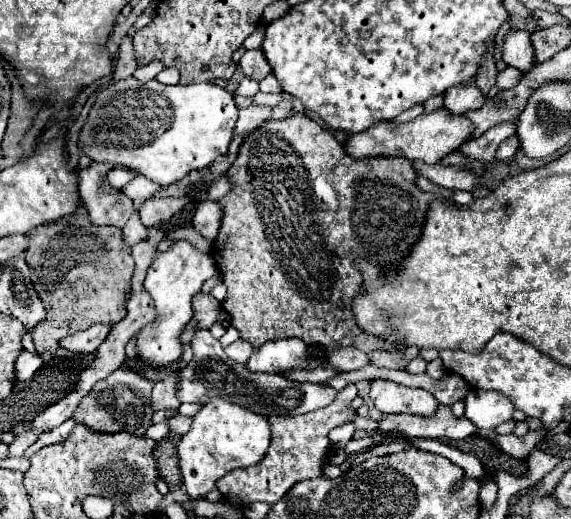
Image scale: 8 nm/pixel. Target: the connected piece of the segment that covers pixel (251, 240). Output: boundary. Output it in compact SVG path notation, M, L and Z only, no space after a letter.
M290 112L286 118L282 120L266 120L260 128L252 130L238 152L236 162L230 166L230 170L226 172L226 178L232 184L232 190L218 200L220 208L222 208L222 222L220 222L220 230L216 240L212 242L212 258L216 260L216 266L222 274L222 280L228 288L228 294L222 302L222 308L230 314L232 318L232 326L240 332L240 338L250 342L254 348L262 346L268 340L280 340L280 338L302 338L308 344L318 344L324 348L340 348L340 346L354 346L362 352L370 352L370 350L400 350L396 344L386 342L378 336L366 334L364 330L358 330L354 314L352 314L352 300L354 296L362 290L362 274L358 272L358 268L354 266L354 260L358 256L366 256L374 262L378 262L384 268L396 266L398 260L402 260L408 252L408 248L414 244L414 240L418 238L422 224L424 224L424 216L428 210L428 204L438 198L436 194L428 194L422 192L414 186L416 180L416 172L412 168L412 162L406 162L406 158L350 158L344 150L344 146L332 136L330 130L322 128L318 122L314 122L312 118L308 118L306 114L298 114L298 112Z

